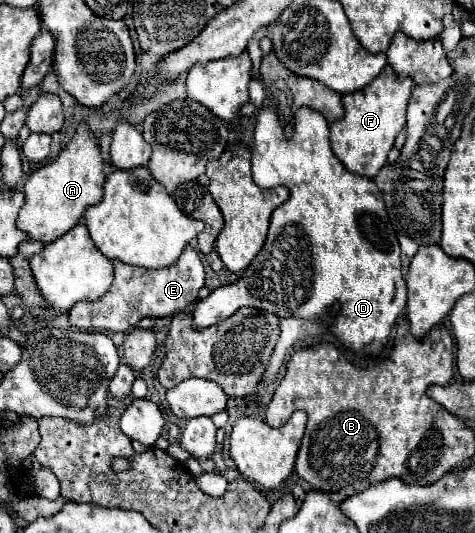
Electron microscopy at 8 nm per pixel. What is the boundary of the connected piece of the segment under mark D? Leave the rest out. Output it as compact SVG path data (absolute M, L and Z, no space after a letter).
M261 108L257 114L255 136L253 136L253 178L261 188L287 186L291 196L285 204L273 211L267 242L255 256L251 266L233 284L215 288L205 300L199 300L193 310L193 328L203 330L219 324L223 318L237 312L241 306L253 306L257 310L269 310L279 318L301 316L301 318L323 318L333 304L339 304L339 318L327 318L333 334L353 352L379 354L389 340L391 326L397 316L405 310L407 288L401 278L399 242L389 224L385 202L381 192L373 186L375 182L357 176L341 164L329 144L329 124L325 116L313 112L313 108L301 108L291 118L293 136L285 134L285 126L277 114L277 108Z

